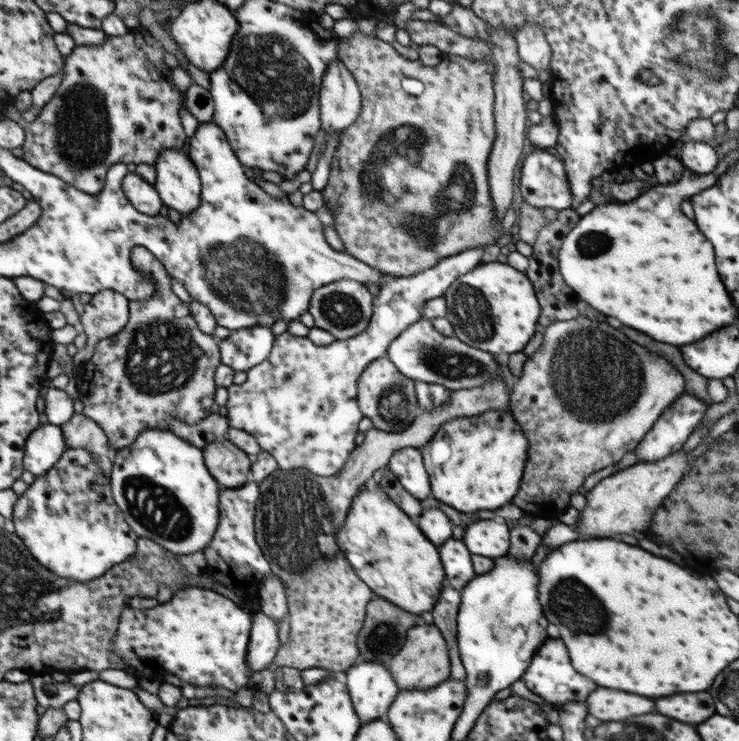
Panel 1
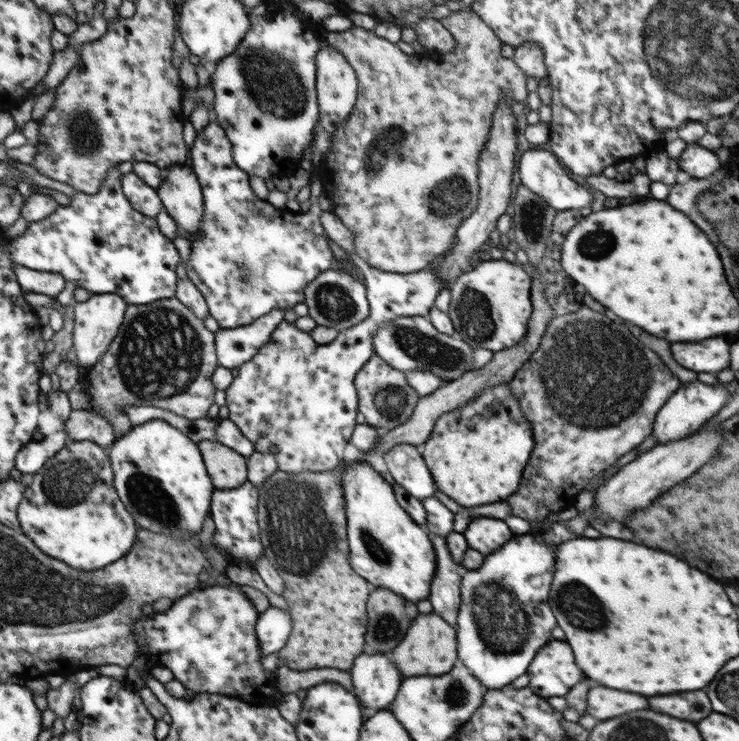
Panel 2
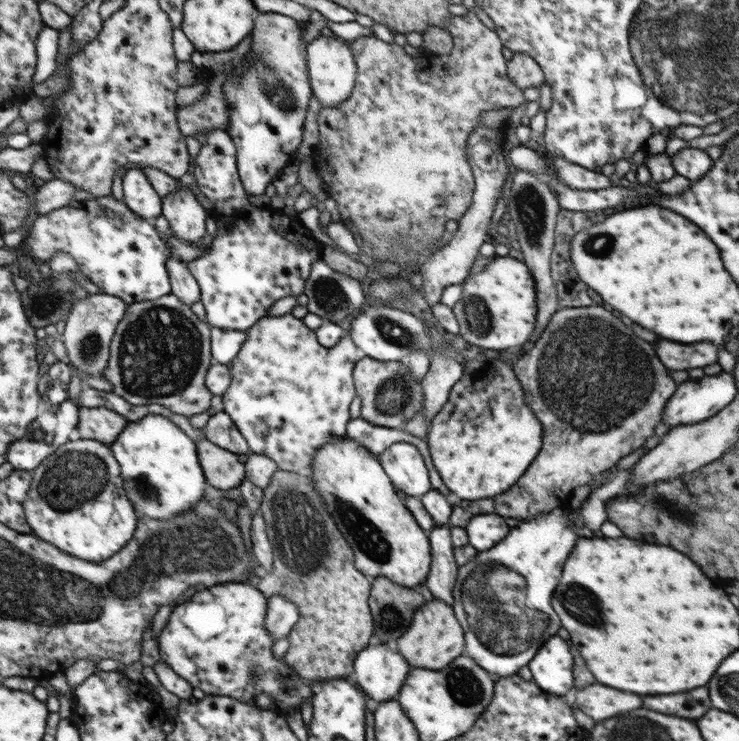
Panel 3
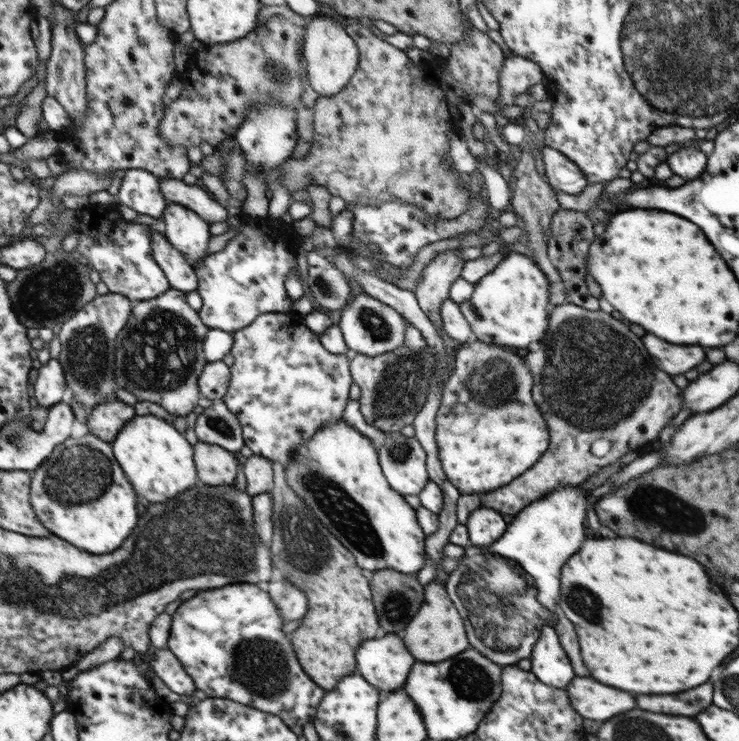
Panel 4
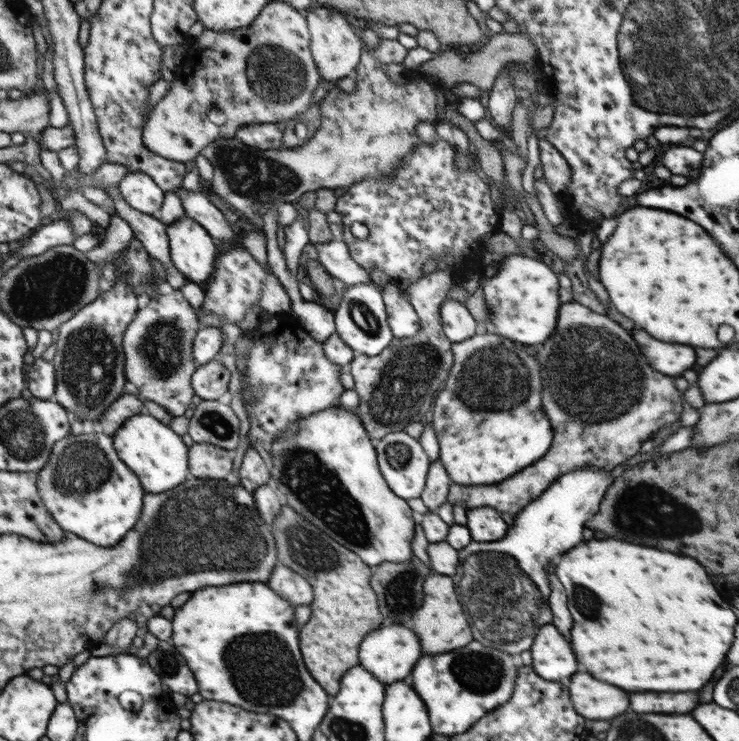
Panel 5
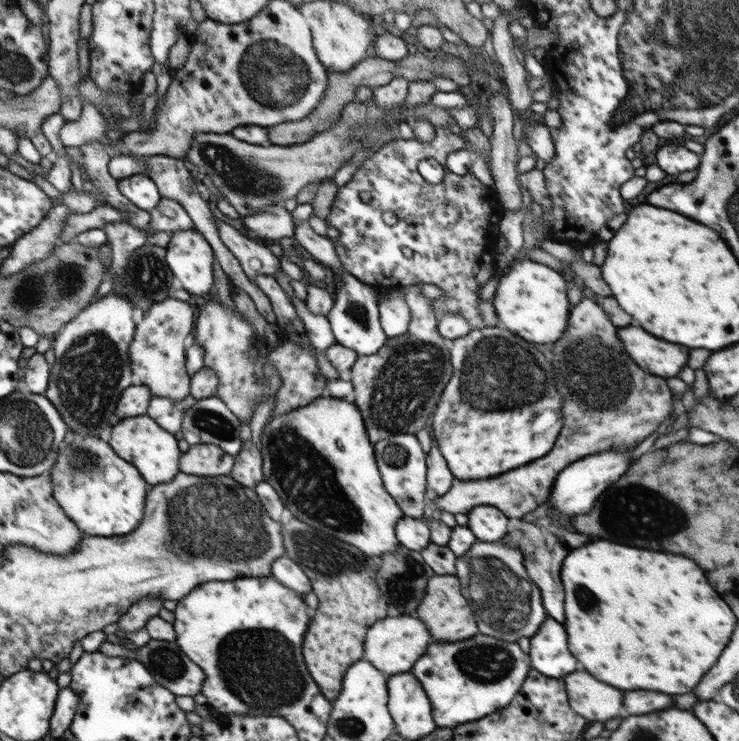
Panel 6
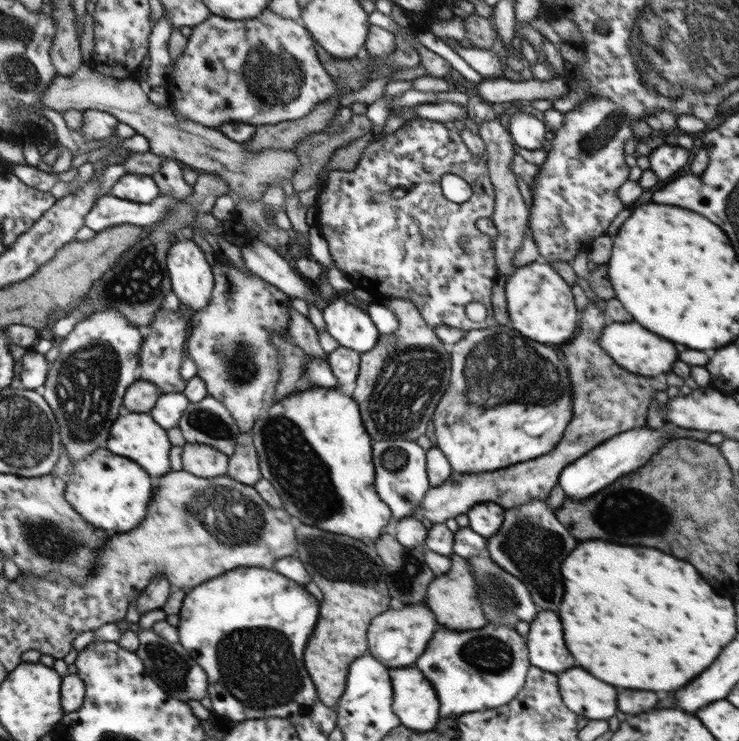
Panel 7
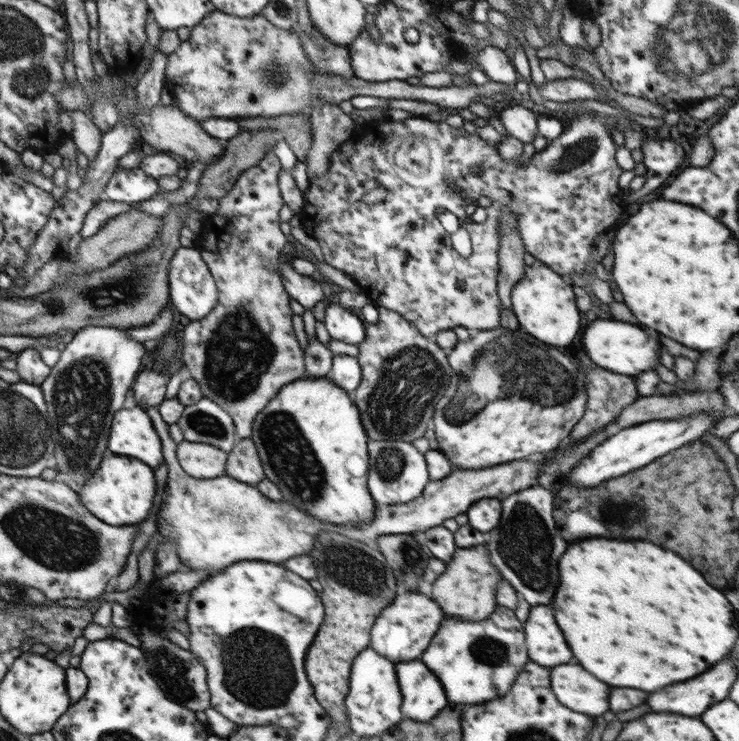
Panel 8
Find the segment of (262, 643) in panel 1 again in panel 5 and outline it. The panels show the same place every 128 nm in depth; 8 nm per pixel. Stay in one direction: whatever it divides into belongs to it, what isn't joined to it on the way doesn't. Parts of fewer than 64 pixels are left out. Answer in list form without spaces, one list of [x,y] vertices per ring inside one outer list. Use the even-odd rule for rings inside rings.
[[[280,563],[274,567],[267,584],[294,606],[312,602],[312,586],[300,574],[294,574],[292,569]]]

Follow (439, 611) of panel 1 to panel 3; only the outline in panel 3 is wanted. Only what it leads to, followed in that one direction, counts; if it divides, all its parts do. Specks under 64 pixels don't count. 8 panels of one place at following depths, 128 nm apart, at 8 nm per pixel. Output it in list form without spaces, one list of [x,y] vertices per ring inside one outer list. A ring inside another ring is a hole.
[[[448,522],[428,532],[432,560],[425,584],[434,598],[454,608],[452,590],[457,580],[459,566],[454,558],[451,526],[451,523]]]

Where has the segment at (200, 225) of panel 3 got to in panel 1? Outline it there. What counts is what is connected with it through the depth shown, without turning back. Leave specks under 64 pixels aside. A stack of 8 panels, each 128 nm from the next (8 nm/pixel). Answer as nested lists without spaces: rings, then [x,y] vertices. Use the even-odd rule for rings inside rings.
[[[166,148],[154,166],[157,173],[155,187],[164,204],[181,216],[188,216],[200,207],[202,178],[198,166],[184,154],[184,150]]]

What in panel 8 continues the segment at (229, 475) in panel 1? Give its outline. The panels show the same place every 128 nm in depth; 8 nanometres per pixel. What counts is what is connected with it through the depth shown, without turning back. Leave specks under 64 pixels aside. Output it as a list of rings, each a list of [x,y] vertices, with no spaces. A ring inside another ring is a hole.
[[[182,441],[176,456],[188,475],[197,479],[214,479],[225,474],[227,452],[202,442]]]

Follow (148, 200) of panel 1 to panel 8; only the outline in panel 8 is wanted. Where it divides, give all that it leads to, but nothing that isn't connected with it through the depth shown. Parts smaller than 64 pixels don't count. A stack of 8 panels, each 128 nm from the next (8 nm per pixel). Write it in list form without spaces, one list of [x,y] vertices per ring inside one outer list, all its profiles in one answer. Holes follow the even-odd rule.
[[[138,167],[117,168],[104,187],[104,197],[114,202],[134,204],[152,198],[158,192],[156,178]]]

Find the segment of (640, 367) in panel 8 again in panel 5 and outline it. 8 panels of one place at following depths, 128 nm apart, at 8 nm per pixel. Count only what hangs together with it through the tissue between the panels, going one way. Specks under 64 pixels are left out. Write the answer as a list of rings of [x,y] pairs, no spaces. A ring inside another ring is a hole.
[[[640,328],[634,330],[632,338],[640,346],[648,364],[666,376],[680,376],[682,372],[692,368],[692,364],[696,360],[696,354],[692,348],[680,346],[680,344],[664,344],[660,340],[648,336]]]

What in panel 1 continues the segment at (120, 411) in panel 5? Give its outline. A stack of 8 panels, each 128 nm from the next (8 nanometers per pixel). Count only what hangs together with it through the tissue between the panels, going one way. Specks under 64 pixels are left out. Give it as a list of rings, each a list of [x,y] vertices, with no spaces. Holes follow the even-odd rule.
[[[82,412],[75,413],[68,422],[59,427],[63,431],[64,440],[67,441],[68,447],[88,449],[100,468],[106,470],[110,475],[113,463],[112,456],[115,450],[110,449],[108,437],[106,437],[106,433],[100,428],[100,425]]]

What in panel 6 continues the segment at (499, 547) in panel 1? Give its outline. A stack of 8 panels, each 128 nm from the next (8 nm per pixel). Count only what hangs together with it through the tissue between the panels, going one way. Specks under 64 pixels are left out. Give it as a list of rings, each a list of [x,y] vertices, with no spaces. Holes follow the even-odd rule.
[[[474,507],[467,516],[467,527],[479,541],[494,543],[502,542],[505,538],[506,526],[509,526],[509,522],[506,515],[498,508]]]

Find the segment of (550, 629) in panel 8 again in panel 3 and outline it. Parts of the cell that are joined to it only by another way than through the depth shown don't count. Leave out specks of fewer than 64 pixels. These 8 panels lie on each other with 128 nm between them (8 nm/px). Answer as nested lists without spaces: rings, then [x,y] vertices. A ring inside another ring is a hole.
[[[552,636],[546,640],[528,663],[536,685],[544,691],[556,695],[568,696],[568,690],[572,690],[572,654],[568,644]]]

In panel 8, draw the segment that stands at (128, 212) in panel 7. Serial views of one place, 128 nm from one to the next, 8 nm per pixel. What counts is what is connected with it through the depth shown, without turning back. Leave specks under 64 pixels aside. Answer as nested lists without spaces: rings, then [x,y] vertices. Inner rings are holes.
[[[196,160],[190,163],[187,168],[188,177],[184,179],[183,187],[178,191],[167,192],[164,194],[156,194],[150,200],[138,202],[134,204],[124,204],[124,202],[114,202],[114,200],[100,199],[96,207],[86,213],[82,229],[79,234],[82,239],[94,237],[108,222],[108,219],[114,218],[120,213],[124,213],[130,209],[142,209],[146,213],[163,217],[172,204],[184,205],[196,190],[198,190],[198,180],[202,177],[203,171],[209,166],[209,162],[199,162]]]

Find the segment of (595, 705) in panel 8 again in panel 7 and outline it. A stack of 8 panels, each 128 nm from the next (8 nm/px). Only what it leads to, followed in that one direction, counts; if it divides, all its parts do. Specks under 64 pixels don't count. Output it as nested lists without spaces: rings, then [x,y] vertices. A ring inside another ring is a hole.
[[[570,668],[558,676],[563,704],[588,720],[606,720],[616,714],[616,688],[600,682],[582,668]]]

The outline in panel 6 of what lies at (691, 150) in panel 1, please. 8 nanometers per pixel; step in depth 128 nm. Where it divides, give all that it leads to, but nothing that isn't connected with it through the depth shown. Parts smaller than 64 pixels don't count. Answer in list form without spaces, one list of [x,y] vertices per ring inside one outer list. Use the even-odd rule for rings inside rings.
[[[667,143],[656,150],[656,164],[666,174],[680,174],[684,170],[699,167],[700,156],[684,146]]]

